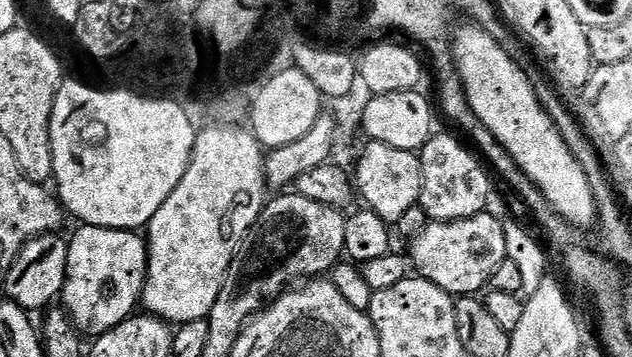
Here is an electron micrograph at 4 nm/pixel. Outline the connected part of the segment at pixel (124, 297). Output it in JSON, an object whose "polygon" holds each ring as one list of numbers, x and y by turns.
{"polygon":[[85,225,77,229,79,231,68,239,68,269,66,270,66,284,60,299,79,332,86,337,97,337,116,329,116,325,120,325,135,314,146,284,146,266,150,264,150,252,147,240,143,236,141,239,138,236,141,234,137,230,117,231,111,227]]}

